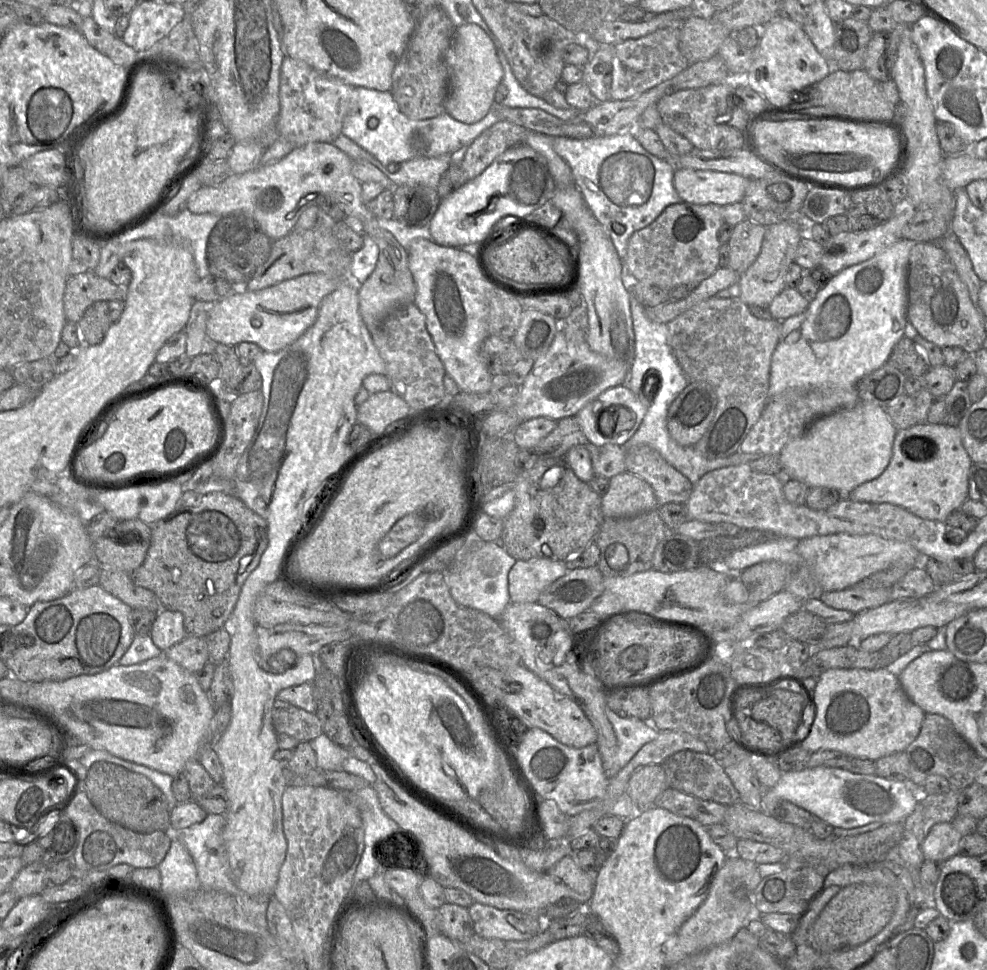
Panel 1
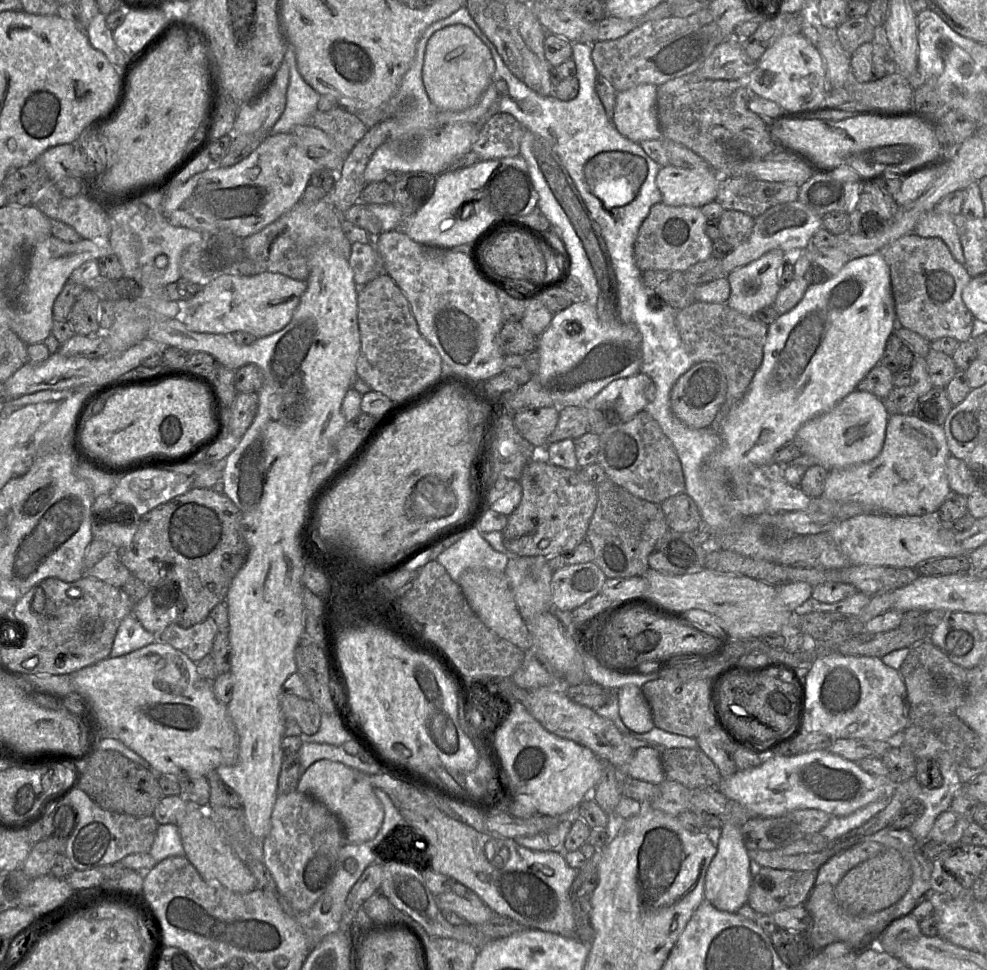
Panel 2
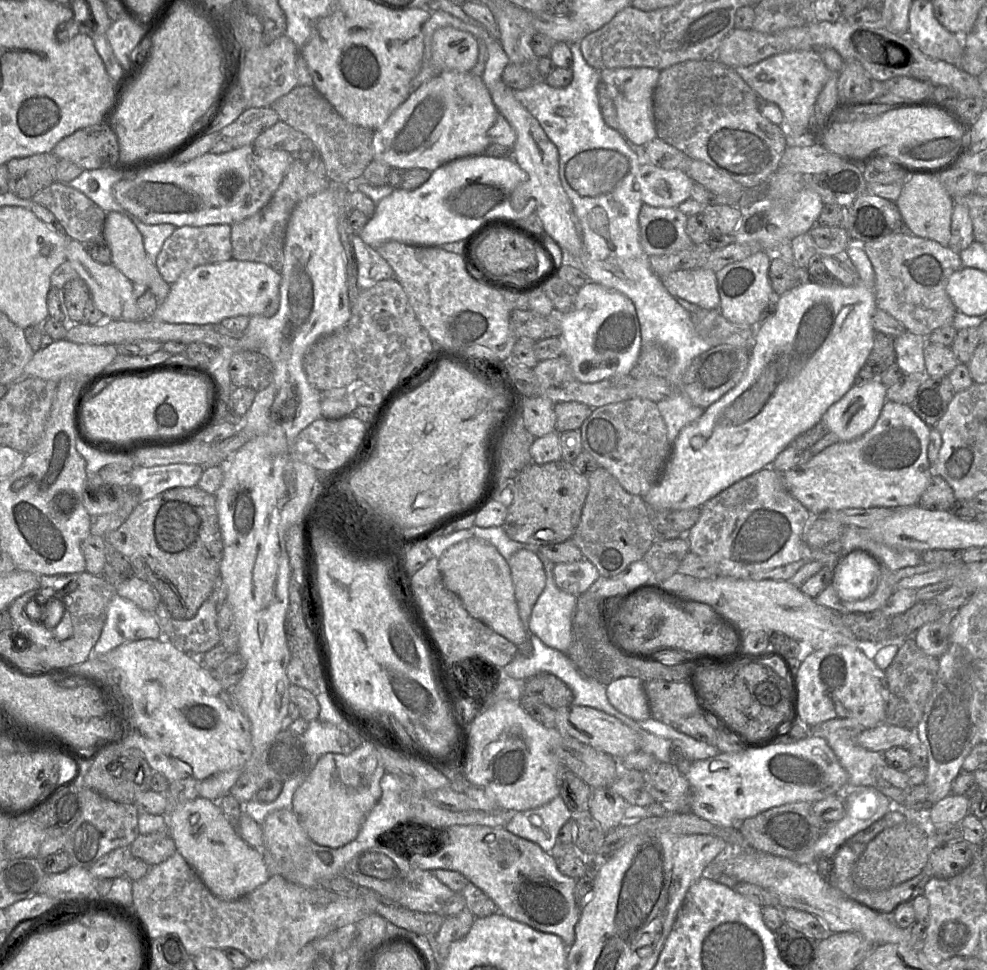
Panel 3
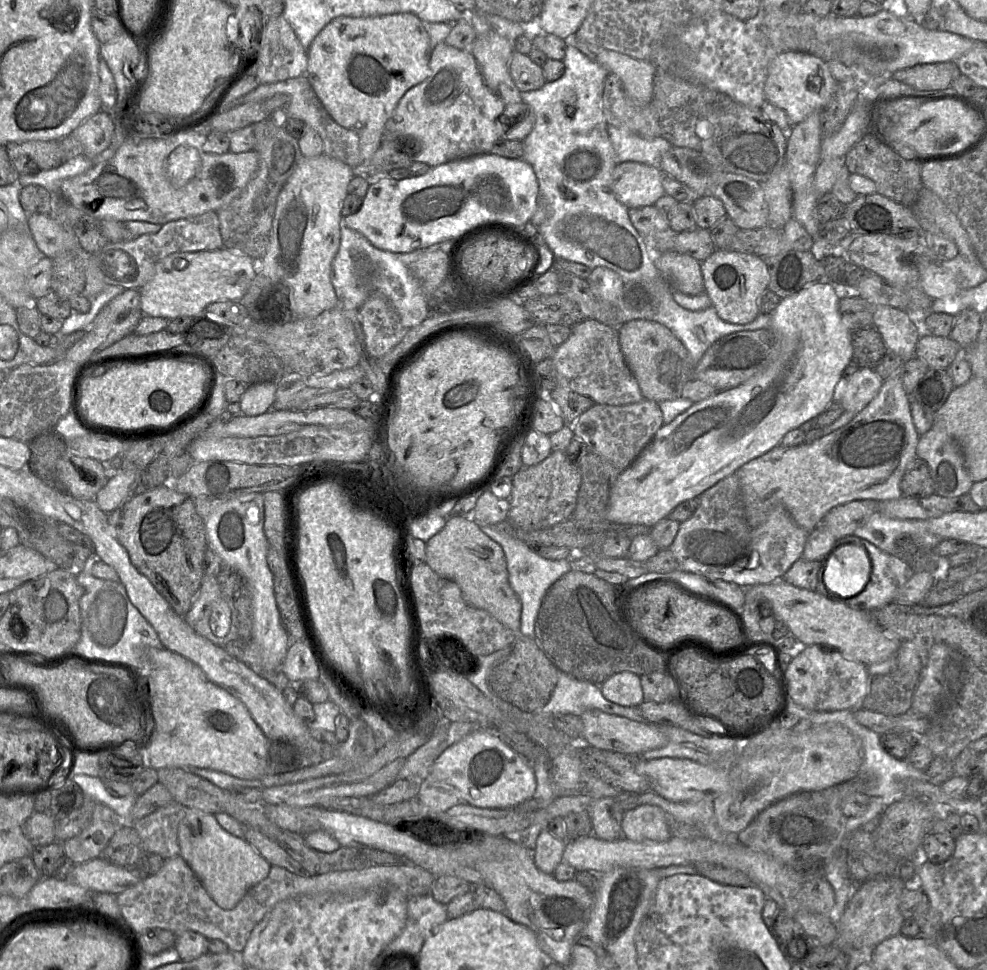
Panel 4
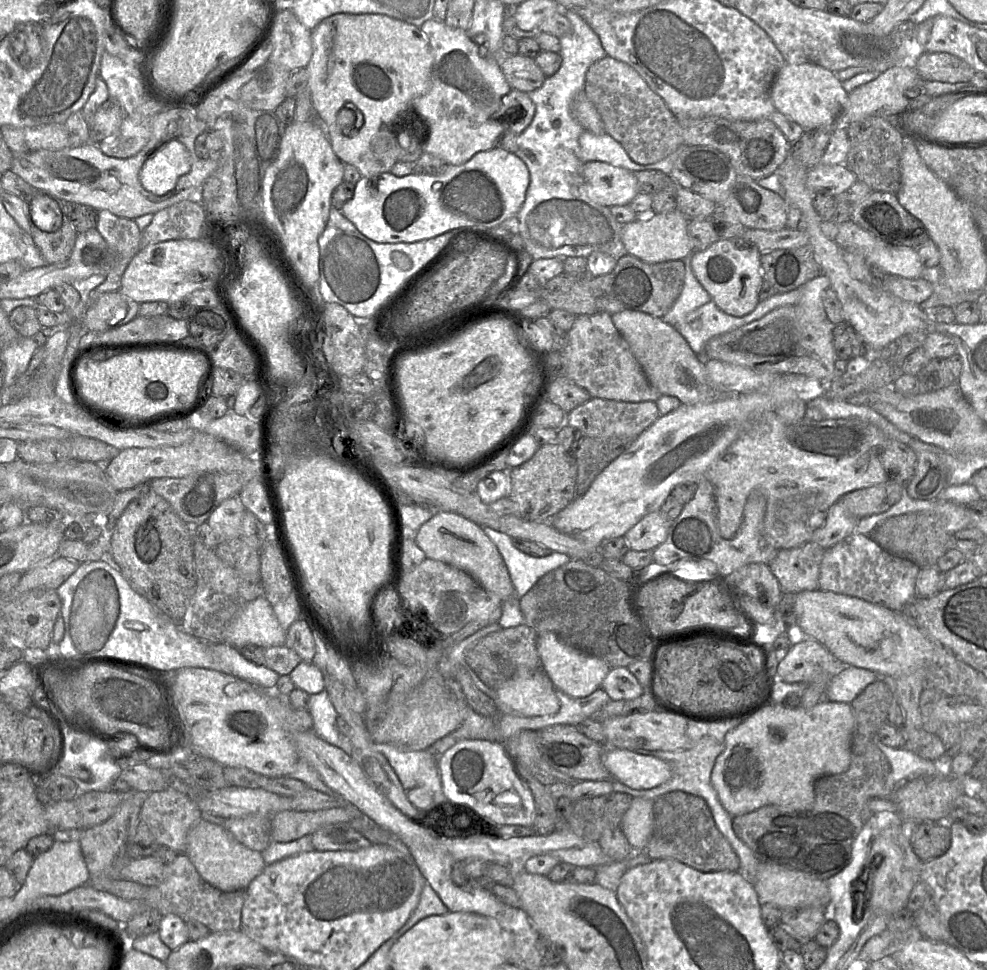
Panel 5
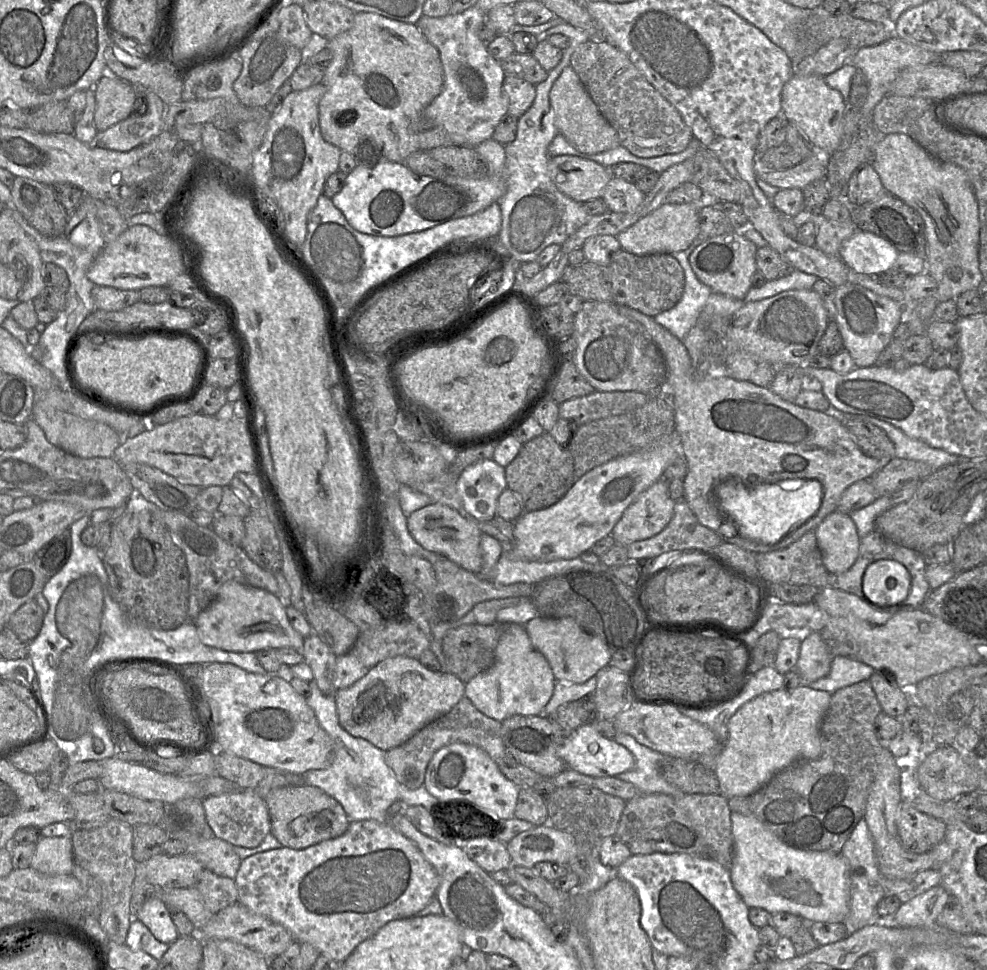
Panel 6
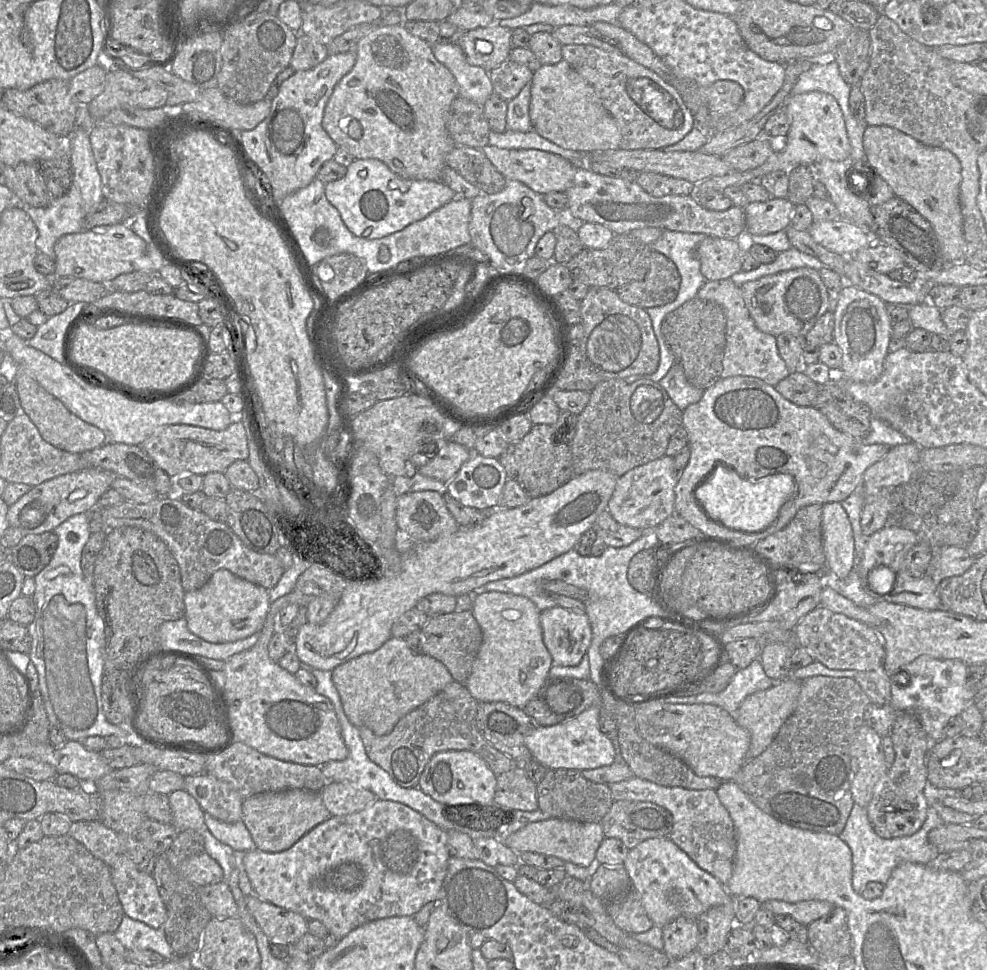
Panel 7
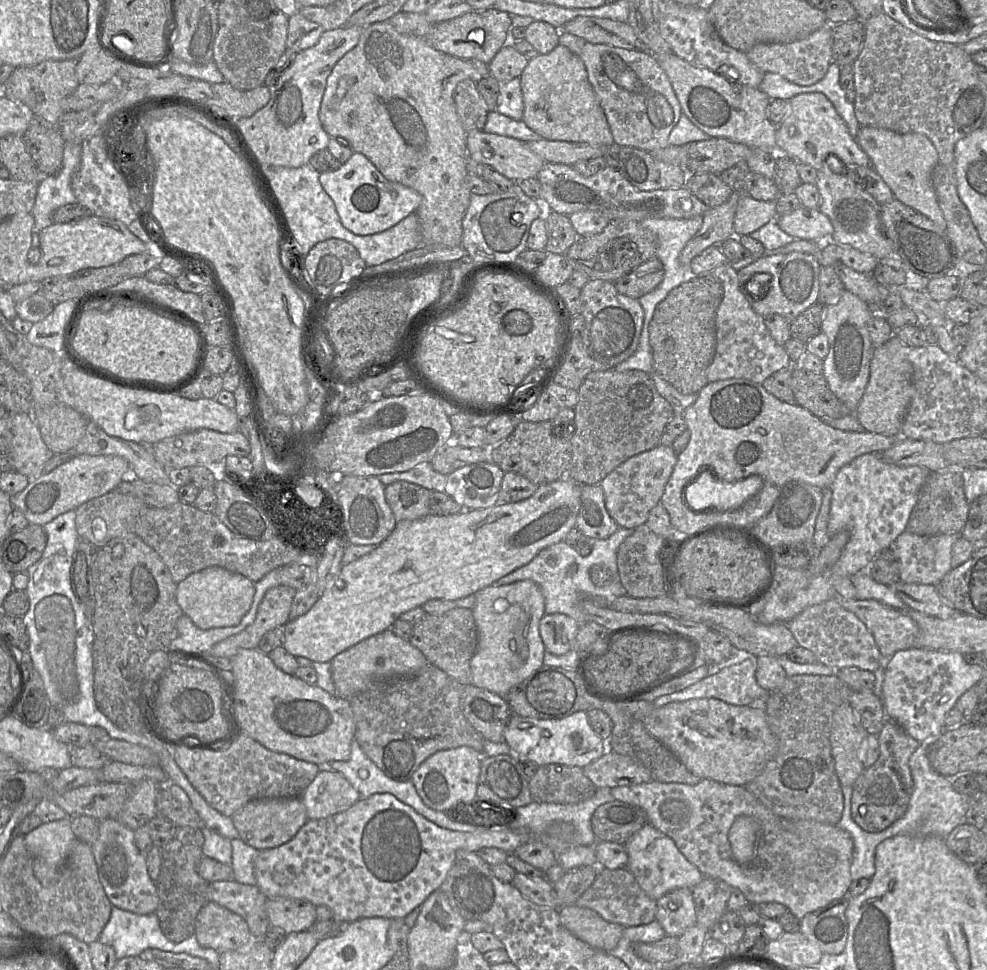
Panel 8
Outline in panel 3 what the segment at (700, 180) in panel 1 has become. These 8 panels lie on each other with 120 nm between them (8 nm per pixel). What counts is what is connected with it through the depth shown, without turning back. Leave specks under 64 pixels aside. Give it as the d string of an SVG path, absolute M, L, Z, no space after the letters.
M644 162L638 171L636 184L644 204L677 208L691 197L694 181L683 170L664 169Z

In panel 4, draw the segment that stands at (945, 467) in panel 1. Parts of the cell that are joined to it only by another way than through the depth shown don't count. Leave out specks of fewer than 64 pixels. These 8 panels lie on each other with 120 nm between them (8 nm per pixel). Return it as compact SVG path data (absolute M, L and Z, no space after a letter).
M902 368L883 380L875 398L845 426L811 443L790 448L778 445L740 467L735 474L739 479L748 524L758 526L773 508L782 506L798 526L811 532L830 510L839 505L855 500L889 501L901 498L900 482L908 465L918 458L916 451L920 437L911 416L910 401L901 376Z

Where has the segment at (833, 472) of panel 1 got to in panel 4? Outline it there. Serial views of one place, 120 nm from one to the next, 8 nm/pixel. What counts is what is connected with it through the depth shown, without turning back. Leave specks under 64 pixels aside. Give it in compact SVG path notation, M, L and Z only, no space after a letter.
M861 367L851 376L841 378L833 401L839 403L844 411L856 415L875 398L882 384L883 380L875 369Z

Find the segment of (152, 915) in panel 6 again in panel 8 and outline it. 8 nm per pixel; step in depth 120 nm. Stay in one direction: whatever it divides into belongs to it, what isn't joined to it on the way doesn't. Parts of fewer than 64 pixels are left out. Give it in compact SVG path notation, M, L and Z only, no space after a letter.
M114 818L99 820L98 828L98 837L91 849L99 880L111 904L139 915L155 913L159 901L155 882L148 874L146 856L134 843L134 831Z

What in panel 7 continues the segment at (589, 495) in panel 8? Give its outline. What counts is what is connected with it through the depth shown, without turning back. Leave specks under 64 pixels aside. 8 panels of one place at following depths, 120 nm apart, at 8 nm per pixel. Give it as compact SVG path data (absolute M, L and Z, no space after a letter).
M608 510L603 511L596 519L592 529L605 546L624 547L636 541L645 533L651 531L641 531L629 526L619 524Z

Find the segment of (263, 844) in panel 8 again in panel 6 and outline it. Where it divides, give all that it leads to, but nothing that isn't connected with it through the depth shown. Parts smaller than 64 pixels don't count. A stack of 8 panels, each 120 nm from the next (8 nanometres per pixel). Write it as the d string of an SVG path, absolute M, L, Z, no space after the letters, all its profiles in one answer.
M307 784L272 790L263 797L270 815L270 833L282 847L304 849L319 842L343 835L350 821L341 805L319 788Z

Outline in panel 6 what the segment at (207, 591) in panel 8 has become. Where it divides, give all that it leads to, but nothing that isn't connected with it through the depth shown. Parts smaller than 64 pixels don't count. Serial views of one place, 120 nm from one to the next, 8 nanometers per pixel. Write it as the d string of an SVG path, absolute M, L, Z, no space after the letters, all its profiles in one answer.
M225 582L215 599L194 620L200 641L228 652L253 652L290 647L302 654L304 638L294 630L280 599L263 589Z

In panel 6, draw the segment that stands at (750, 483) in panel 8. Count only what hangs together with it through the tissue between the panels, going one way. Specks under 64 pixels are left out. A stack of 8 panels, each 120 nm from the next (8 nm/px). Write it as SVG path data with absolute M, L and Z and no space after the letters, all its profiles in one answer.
M727 479L715 489L715 499L722 518L734 524L738 536L767 544L778 543L792 529L811 519L821 506L823 494L820 482L803 479L751 485L737 479Z

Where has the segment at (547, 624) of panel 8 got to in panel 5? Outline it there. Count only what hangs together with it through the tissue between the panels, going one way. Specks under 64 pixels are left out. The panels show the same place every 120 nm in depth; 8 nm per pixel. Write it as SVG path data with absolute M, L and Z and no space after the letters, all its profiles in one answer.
M553 632L537 635L537 651L542 668L556 689L574 698L586 697L601 687L602 681L611 669L600 658L577 649Z

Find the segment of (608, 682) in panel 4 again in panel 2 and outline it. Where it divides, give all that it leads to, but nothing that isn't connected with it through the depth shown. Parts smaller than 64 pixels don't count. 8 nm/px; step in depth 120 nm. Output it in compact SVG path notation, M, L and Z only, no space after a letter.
M626 684L616 691L616 698L620 718L630 730L645 733L655 726L650 706L639 687Z

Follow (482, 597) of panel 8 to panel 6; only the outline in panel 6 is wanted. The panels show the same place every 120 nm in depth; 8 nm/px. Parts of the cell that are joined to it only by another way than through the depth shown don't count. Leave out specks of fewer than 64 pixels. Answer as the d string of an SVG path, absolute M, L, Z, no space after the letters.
M502 623L493 664L465 683L465 696L486 716L497 721L513 715L539 715L550 701L556 678L545 656L532 644L524 625Z

